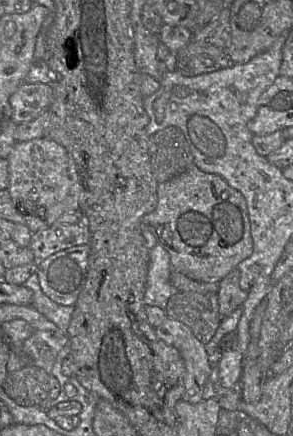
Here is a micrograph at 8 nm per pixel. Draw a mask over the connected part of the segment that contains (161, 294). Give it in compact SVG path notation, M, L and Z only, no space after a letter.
M156 244L148 250L148 263L144 302L146 305L164 309L168 299L178 292L170 282L172 269L167 251Z

